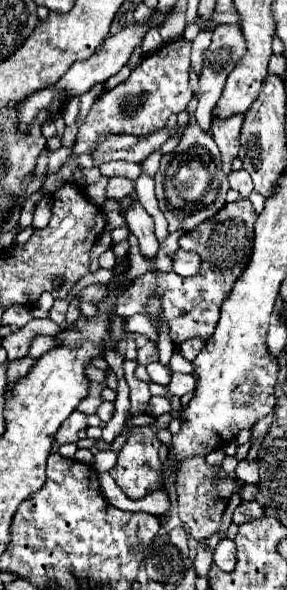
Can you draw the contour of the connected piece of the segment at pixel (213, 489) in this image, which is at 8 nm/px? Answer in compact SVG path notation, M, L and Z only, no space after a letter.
M194 456L182 460L176 472L176 494L178 494L178 516L194 540L204 540L218 532L222 512L226 510L234 492L240 492L240 498L254 502L258 496L258 484L246 484L236 476L236 456L226 456L220 466L206 464L204 456Z

